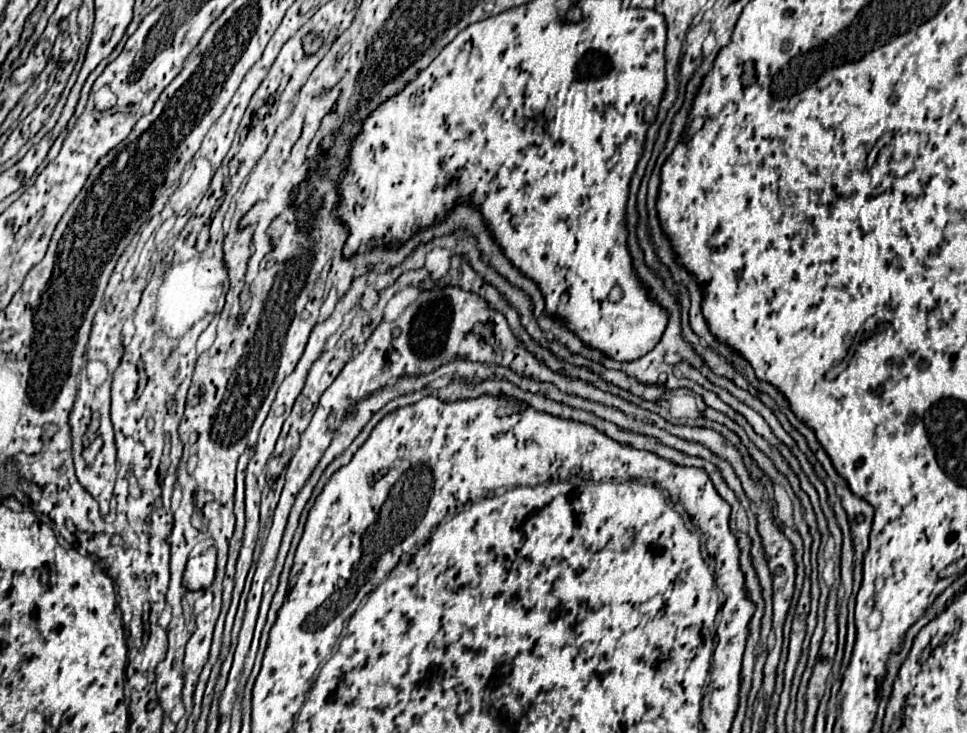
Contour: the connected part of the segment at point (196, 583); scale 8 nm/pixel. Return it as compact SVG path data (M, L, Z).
M210 547L204 555L188 561L184 571L184 585L192 591L208 587L214 579L214 569L216 569L216 549Z

